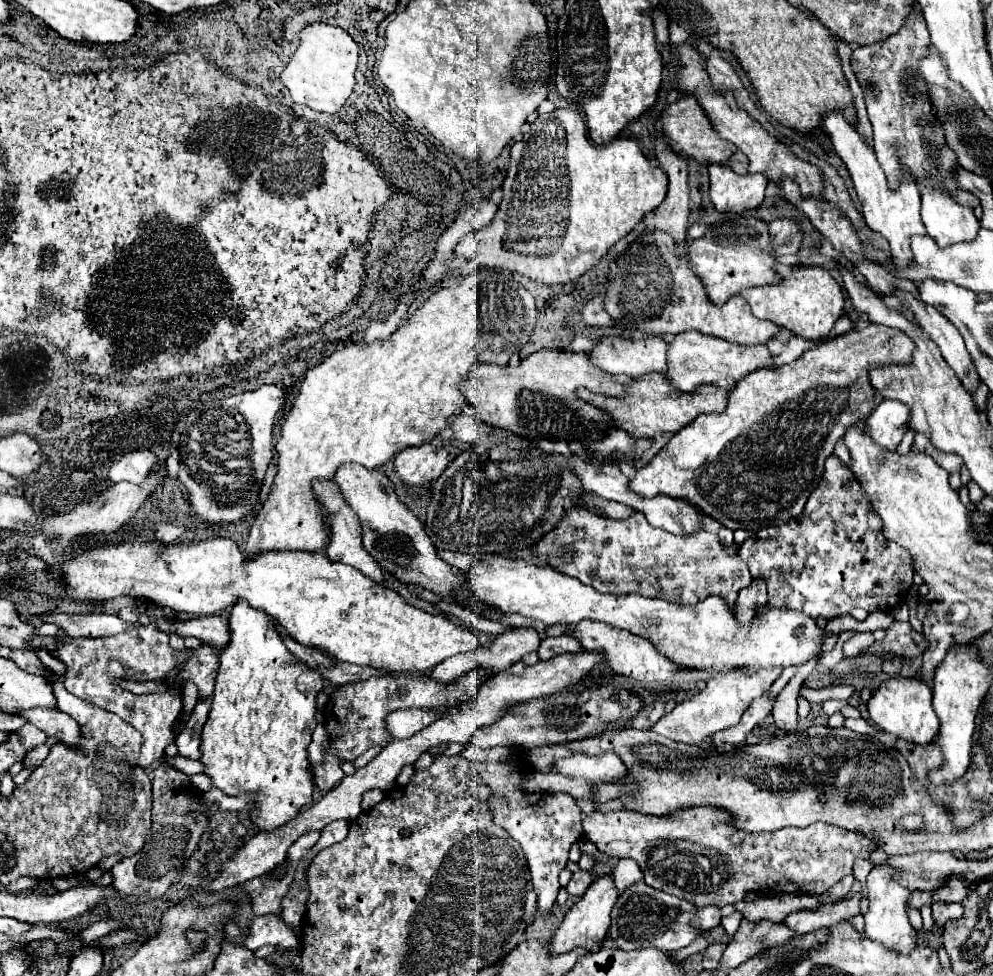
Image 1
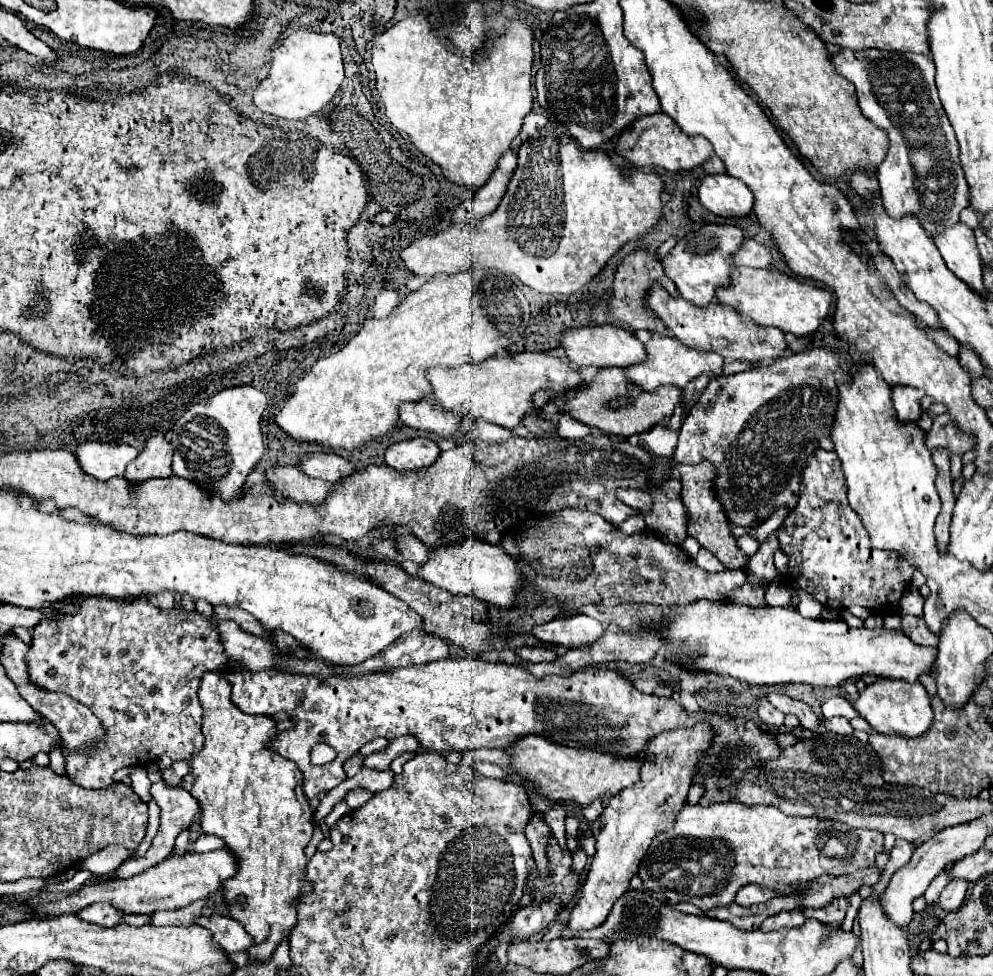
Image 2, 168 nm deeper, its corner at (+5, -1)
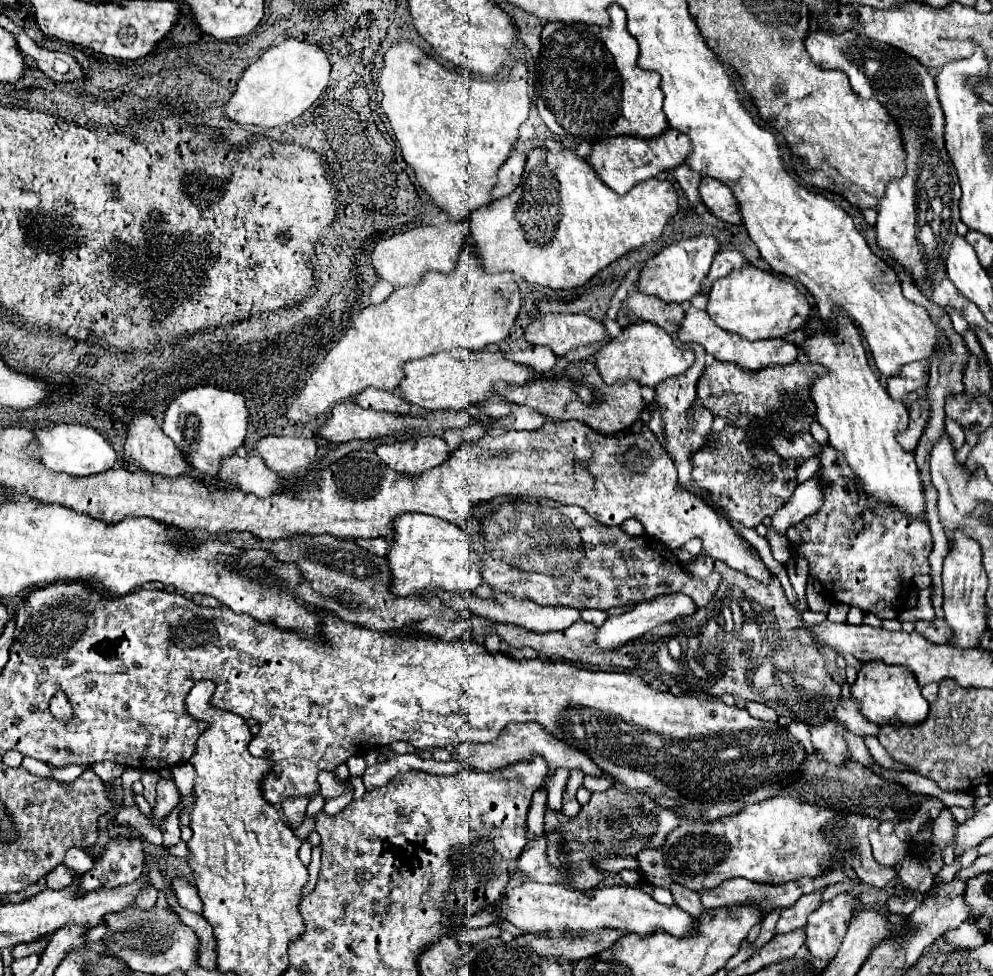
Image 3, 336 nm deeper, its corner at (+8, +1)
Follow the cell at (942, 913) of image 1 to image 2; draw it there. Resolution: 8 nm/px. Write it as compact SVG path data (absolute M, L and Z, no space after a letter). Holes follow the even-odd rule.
M953 879L943 891L941 891L941 897L939 897L939 905L943 911L957 911L963 901L965 901L965 895L967 895L967 889L969 889L969 881L965 879Z

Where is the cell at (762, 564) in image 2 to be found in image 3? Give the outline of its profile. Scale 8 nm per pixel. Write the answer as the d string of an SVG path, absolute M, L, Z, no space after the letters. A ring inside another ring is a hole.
M812 477L806 483L798 485L794 495L790 497L790 501L774 513L770 529L784 535L788 527L792 527L792 525L800 523L804 517L812 515L816 509L820 509L820 505L822 505L822 487L820 487L818 479Z

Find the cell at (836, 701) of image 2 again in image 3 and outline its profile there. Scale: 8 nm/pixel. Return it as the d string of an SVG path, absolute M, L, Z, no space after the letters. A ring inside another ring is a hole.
M844 683L841 686L841 700L838 703L838 709L834 709L834 719L838 723L842 723L846 729L850 729L856 735L876 735L878 733L878 725L870 723L868 719L864 719L858 711L858 703L854 701L852 693L850 693L850 685Z

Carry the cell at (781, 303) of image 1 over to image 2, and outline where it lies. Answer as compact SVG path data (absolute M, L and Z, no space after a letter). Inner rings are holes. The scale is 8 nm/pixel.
M735 267L729 277L729 287L717 289L717 303L729 305L741 315L753 319L755 325L761 327L777 327L785 333L803 337L817 331L831 307L831 293L823 287L797 281L785 273L775 269L751 269L751 267Z

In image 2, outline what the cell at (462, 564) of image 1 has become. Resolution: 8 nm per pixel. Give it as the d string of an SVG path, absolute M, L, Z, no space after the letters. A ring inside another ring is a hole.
M395 535L395 549L401 559L409 559L419 565L429 559L429 547L413 535Z

